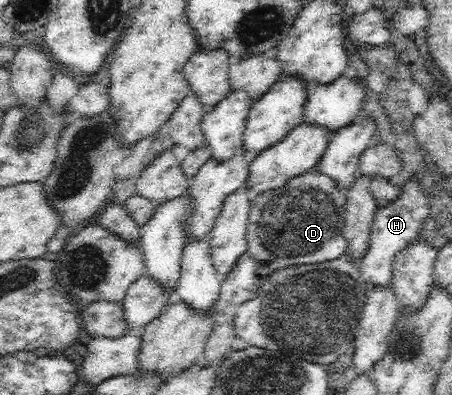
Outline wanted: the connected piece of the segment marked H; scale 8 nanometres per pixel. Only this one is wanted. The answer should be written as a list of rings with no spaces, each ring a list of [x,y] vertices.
[[[413,178],[401,188],[399,197],[395,201],[383,208],[378,208],[375,213],[373,224],[371,225],[370,241],[367,253],[363,256],[359,264],[361,275],[367,284],[371,286],[383,286],[385,288],[392,285],[392,265],[395,255],[411,245],[411,241],[418,239],[419,230],[426,225],[428,217],[431,215],[427,196],[421,189],[421,184]]]

